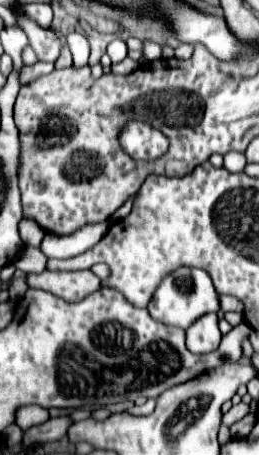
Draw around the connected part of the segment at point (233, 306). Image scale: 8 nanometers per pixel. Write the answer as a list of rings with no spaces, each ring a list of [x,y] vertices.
[[[221,295],[221,309],[223,311],[237,311],[237,313],[243,313],[243,303],[235,297],[229,297],[229,295]]]

